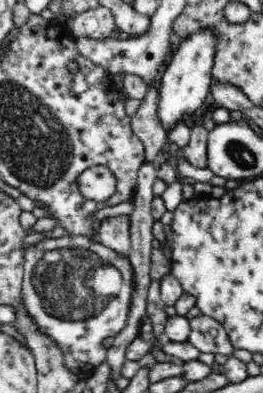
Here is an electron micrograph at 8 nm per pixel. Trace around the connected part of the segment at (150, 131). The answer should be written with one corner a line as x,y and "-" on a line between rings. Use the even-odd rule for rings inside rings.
155,81
147,86
147,92
136,114
131,117
133,132
144,144
145,162
148,164
153,164
162,146
173,146
157,117
158,86
159,83

